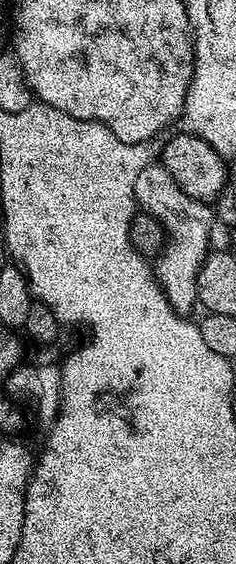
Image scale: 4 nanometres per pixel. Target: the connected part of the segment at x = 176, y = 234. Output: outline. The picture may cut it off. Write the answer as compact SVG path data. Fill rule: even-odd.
M152 162L149 166L145 166L145 170L137 174L137 182L133 182L133 190L136 205L153 218L157 218L165 233L163 248L153 260L155 281L176 312L190 313L190 308L196 307L199 298L197 290L199 271L212 247L212 209L202 200L189 198L189 194L185 194L185 190L181 190L181 186L173 182L169 170L165 170L161 162Z

